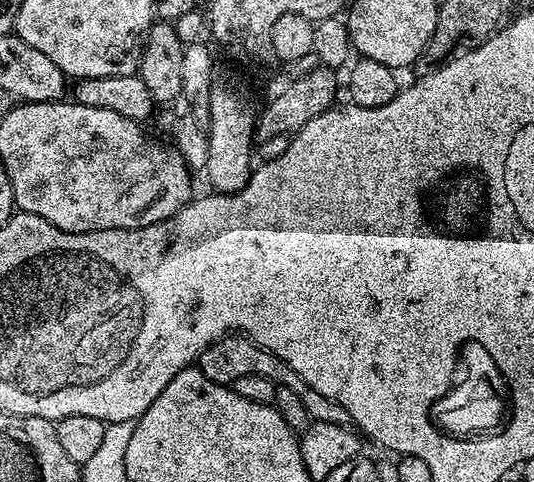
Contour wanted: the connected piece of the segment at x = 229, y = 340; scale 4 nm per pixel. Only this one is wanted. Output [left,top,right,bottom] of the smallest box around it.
[196,334,351,425]

